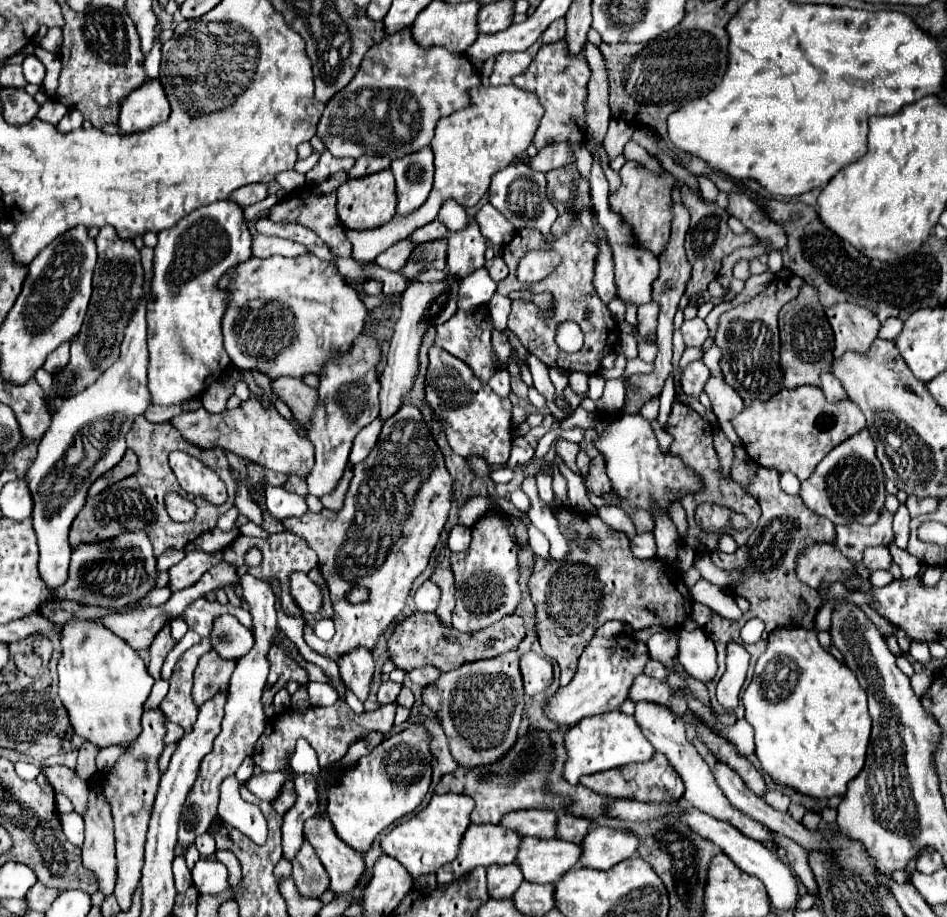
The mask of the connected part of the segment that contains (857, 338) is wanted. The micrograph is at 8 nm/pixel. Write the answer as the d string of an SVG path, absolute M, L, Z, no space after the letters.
M839 303L825 311L827 311L827 319L835 333L833 355L837 359L843 357L845 351L855 351L859 355L865 355L871 343L879 335L881 321L875 319L871 311L855 303Z

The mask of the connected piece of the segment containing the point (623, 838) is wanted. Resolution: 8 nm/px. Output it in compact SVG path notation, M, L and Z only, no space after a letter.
M595 827L589 831L583 847L583 863L591 869L609 869L633 855L639 849L639 837L629 831L619 831L613 827Z

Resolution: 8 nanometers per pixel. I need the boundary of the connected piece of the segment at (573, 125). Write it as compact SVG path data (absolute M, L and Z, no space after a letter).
M565 39L543 45L539 49L537 57L533 59L531 67L523 75L519 75L519 79L515 79L515 87L535 93L541 107L545 109L539 129L533 139L533 145L537 149L543 149L549 139L559 143L559 141L567 141L567 139L581 141L585 137L583 101L585 101L587 79L589 79L589 67L587 67L587 59L585 59L583 49L579 51L579 55L569 55Z

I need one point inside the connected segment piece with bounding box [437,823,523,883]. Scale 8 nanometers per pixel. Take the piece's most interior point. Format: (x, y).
(484, 845)

